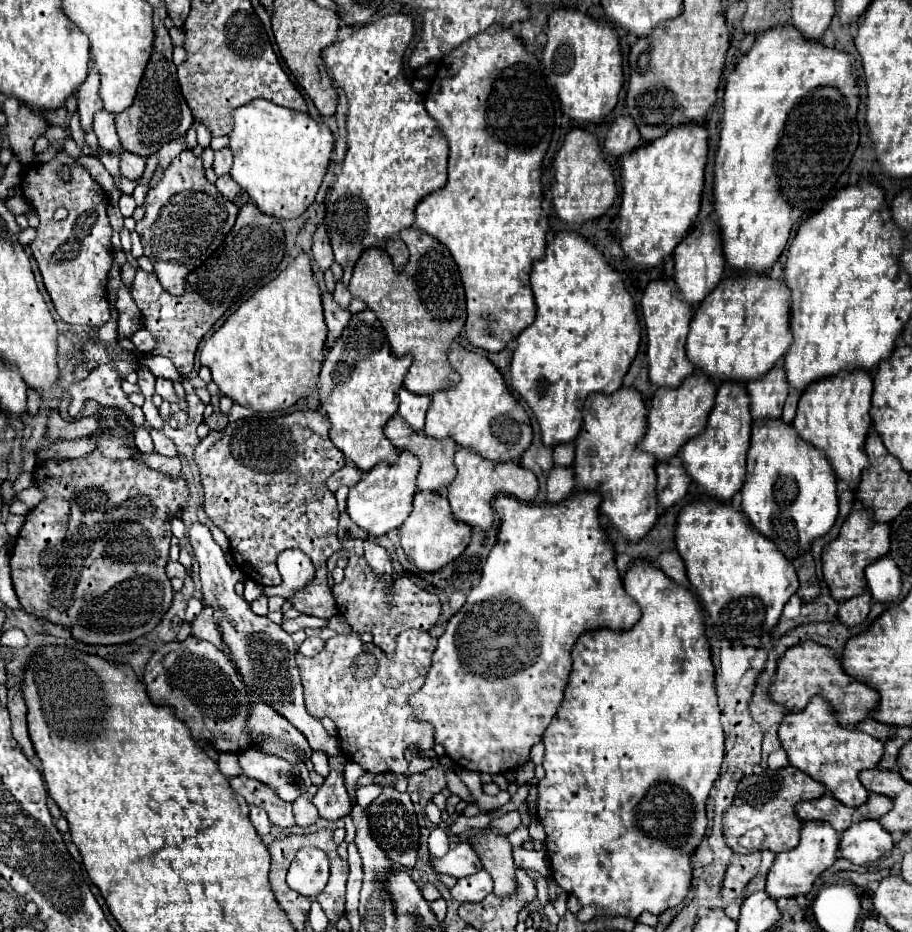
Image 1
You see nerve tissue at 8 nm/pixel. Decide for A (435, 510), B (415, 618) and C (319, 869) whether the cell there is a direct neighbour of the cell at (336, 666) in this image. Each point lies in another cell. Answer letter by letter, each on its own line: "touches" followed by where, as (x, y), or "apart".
A: apart
B: touches (382, 649)
C: apart

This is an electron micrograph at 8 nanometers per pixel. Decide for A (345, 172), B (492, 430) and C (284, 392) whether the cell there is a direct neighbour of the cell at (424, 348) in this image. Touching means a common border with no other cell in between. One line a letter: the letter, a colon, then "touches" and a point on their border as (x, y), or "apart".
A: touches (389, 256)
B: touches (454, 371)
C: apart

